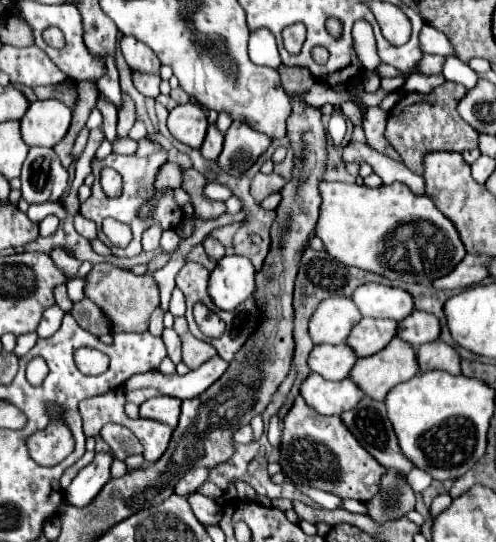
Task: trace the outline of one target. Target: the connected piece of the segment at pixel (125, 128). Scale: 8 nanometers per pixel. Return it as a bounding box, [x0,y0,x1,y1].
[117,94,135,138]

